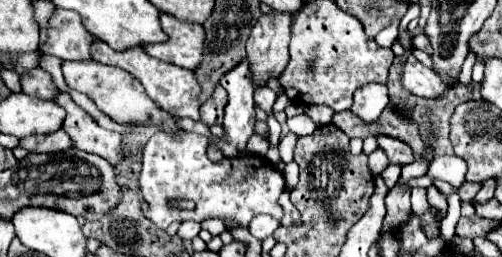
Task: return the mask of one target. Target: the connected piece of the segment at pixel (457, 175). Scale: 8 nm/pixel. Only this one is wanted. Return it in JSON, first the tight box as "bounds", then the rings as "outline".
{"bounds":[409,156,465,188],"outline":[[[437,156],[431,166],[429,172],[421,178],[415,178],[409,182],[411,188],[415,186],[431,186],[435,180],[445,180],[449,184],[453,184],[455,188],[461,186],[461,182],[465,182],[465,160],[461,160],[459,156]]]}

